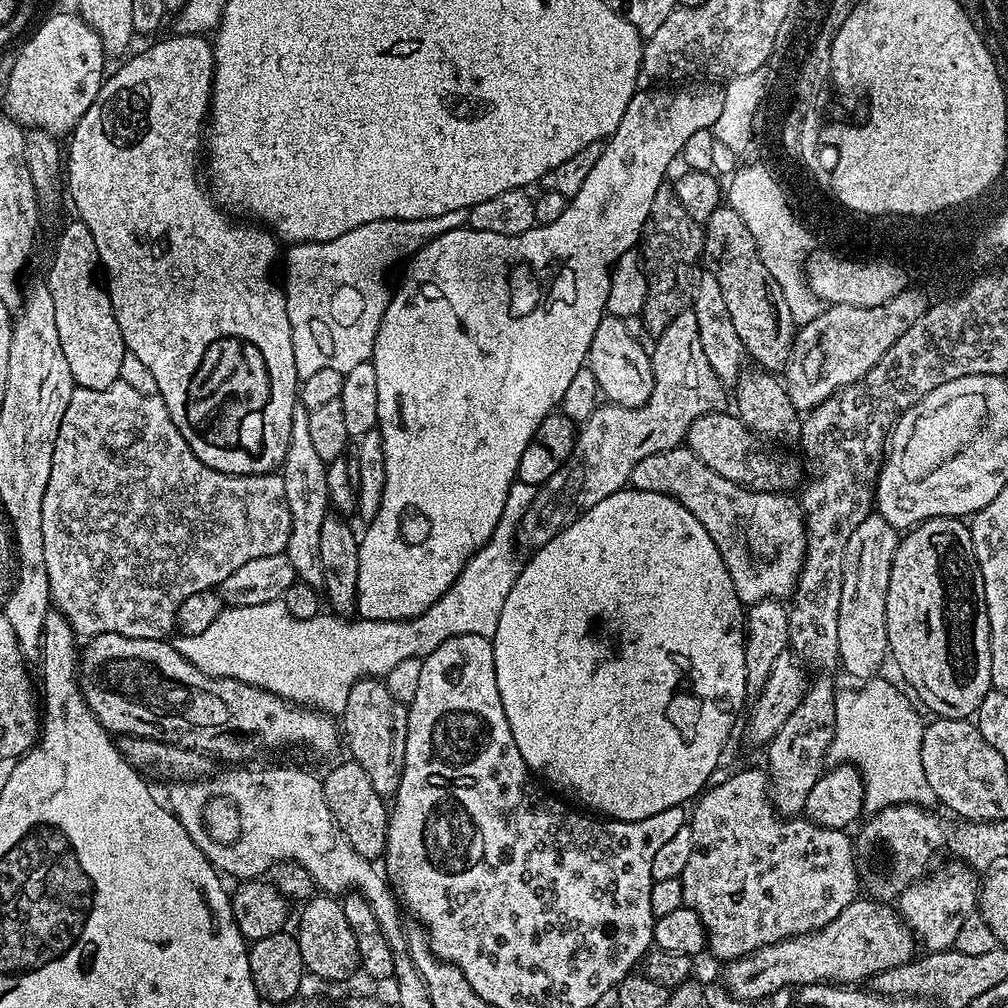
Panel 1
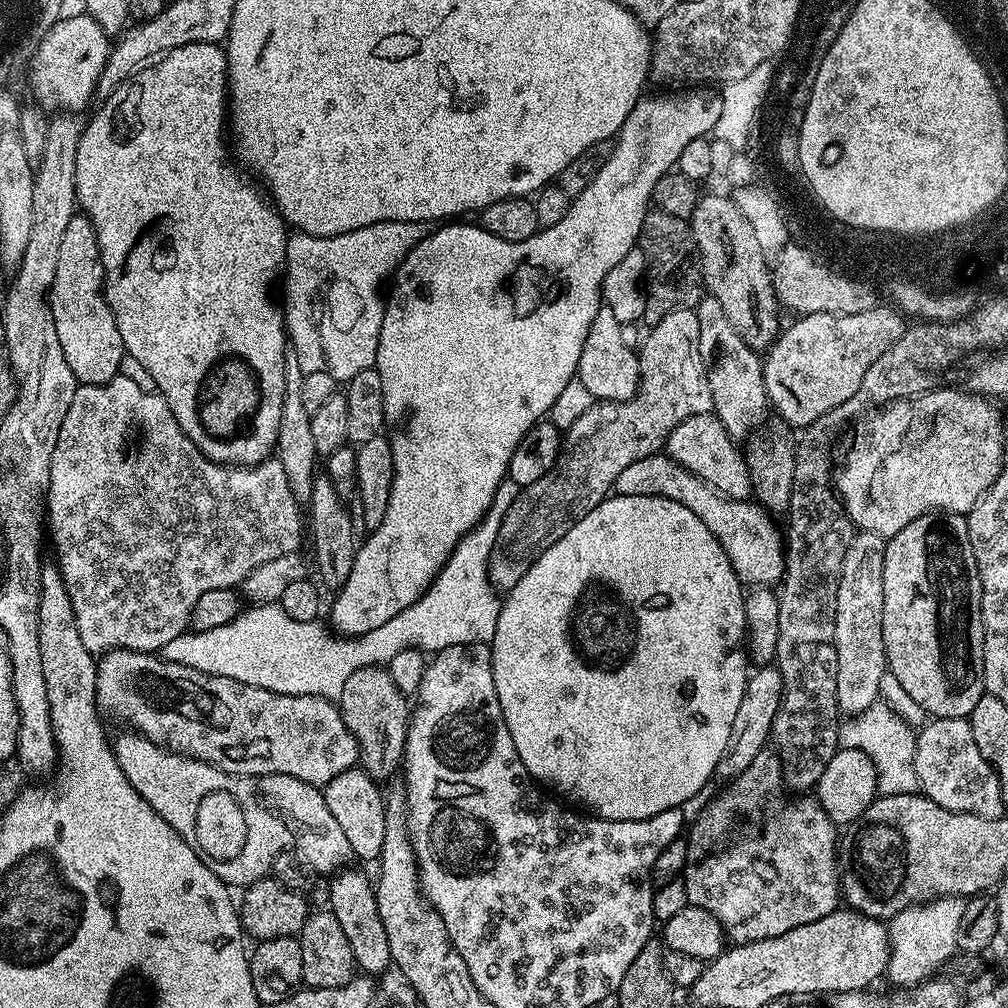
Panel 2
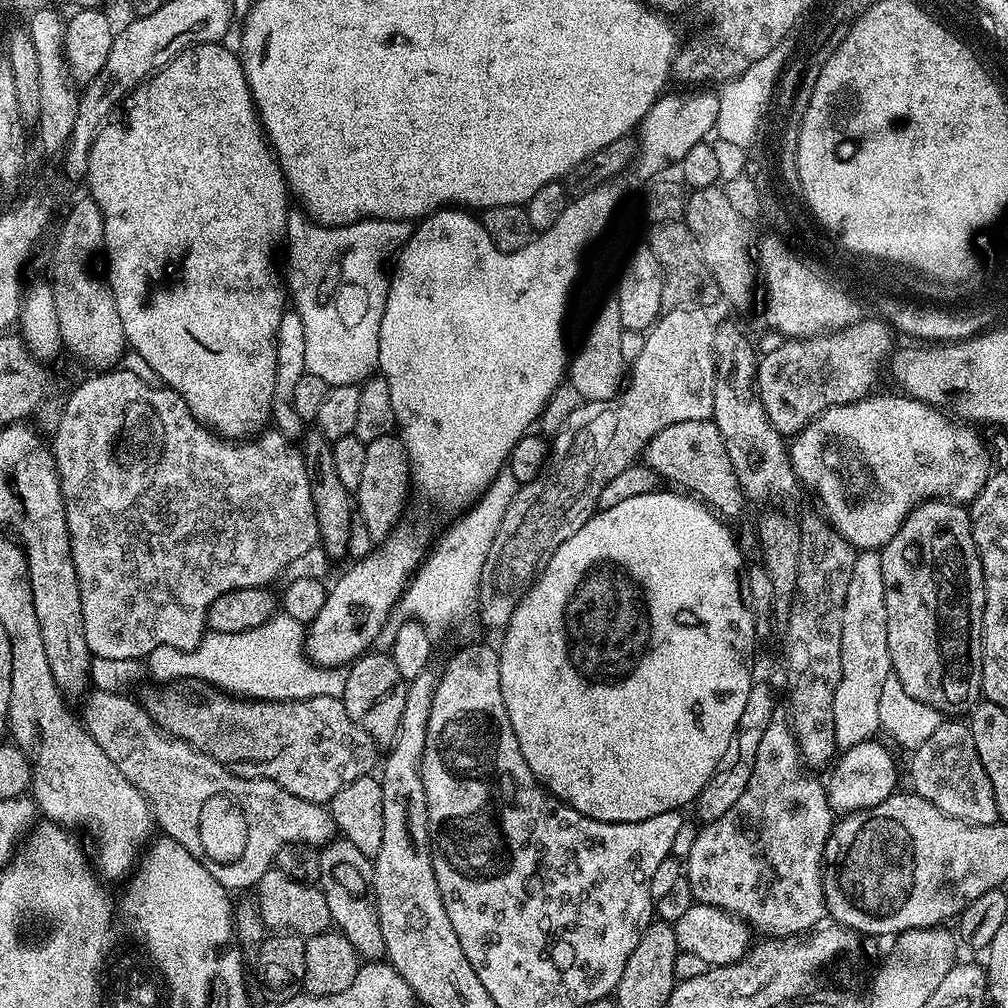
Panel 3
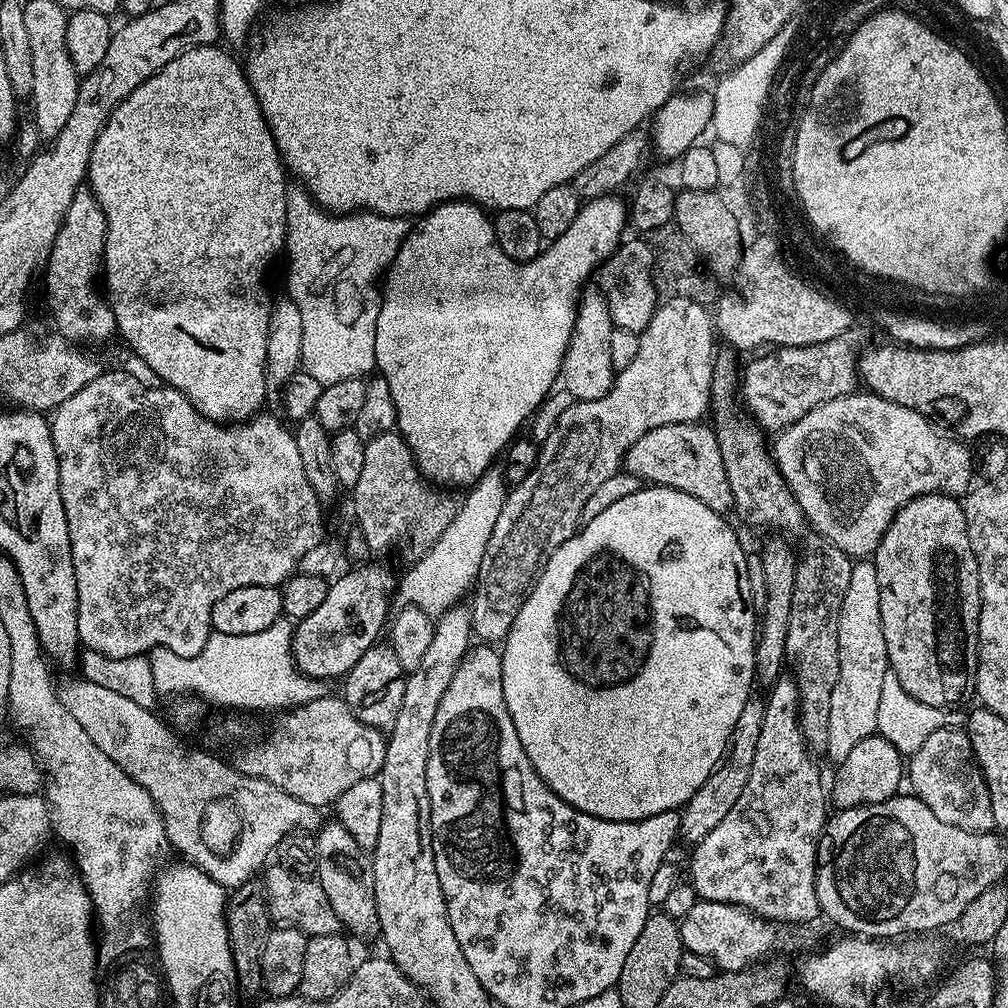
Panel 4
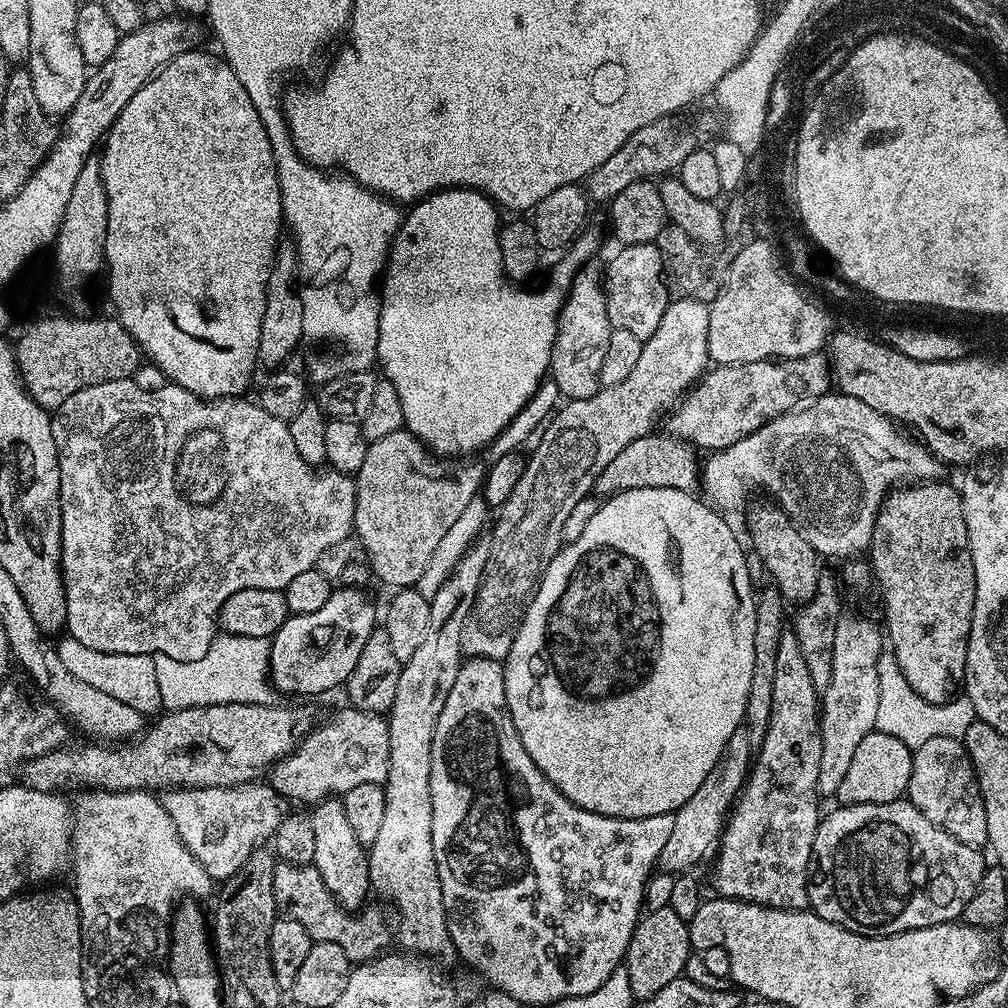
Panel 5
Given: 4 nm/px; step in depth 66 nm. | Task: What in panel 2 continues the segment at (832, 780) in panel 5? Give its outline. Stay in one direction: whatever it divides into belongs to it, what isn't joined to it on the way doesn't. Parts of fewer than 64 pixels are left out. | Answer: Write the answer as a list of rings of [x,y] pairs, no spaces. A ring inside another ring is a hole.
[[[860,530],[853,535],[845,550],[834,626],[838,658],[837,706],[844,714],[855,714],[877,703],[881,695],[879,682],[888,667],[882,642],[882,566],[885,543],[885,537]]]

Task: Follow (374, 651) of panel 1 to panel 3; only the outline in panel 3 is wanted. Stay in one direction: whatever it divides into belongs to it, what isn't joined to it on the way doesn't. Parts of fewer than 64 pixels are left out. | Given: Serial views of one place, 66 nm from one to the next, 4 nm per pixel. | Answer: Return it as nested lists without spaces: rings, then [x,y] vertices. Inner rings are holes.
[[[505,466],[492,479],[490,486],[479,500],[461,515],[464,517],[454,521],[445,530],[440,545],[427,553],[424,563],[420,565],[416,575],[405,588],[404,595],[388,615],[388,620],[382,626],[375,642],[377,649],[391,649],[394,638],[398,638],[398,630],[402,630],[402,626],[409,621],[416,621],[436,633],[448,632],[451,628],[464,628],[475,616],[477,619],[482,562],[486,562],[486,554],[502,522],[502,514],[506,514],[510,502],[514,502],[519,489],[519,482]],[[274,614],[264,623],[241,632],[209,631],[191,650],[158,646],[158,650],[148,655],[146,664],[160,682],[181,678],[205,680],[225,691],[259,700],[343,697],[346,675],[343,667],[321,667],[313,662],[306,651],[305,625],[283,614]]]

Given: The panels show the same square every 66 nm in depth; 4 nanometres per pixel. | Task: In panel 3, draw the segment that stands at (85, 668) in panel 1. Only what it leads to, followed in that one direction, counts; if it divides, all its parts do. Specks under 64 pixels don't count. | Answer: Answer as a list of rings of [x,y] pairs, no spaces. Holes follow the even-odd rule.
[[[188,678],[167,681],[163,688],[164,692],[148,688],[142,697],[144,708],[152,715],[152,723],[167,735],[185,740],[198,751],[213,756],[236,776],[244,776],[248,780],[274,780],[280,788],[290,790],[295,796],[327,805],[344,784],[354,782],[354,778],[359,776],[369,775],[377,767],[377,744],[370,734],[366,734],[366,730],[362,730],[362,726],[358,726],[358,722],[354,722],[354,718],[350,718],[350,714],[346,714],[341,697],[259,700],[240,694],[232,695],[205,680]]]

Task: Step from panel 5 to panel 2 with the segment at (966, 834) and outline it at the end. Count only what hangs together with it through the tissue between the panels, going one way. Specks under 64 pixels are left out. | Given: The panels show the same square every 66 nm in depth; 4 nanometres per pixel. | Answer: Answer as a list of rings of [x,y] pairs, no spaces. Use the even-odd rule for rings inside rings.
[[[932,718],[916,732],[914,766],[920,783],[919,791],[938,806],[951,812],[974,814],[996,820],[1005,815],[1002,790],[992,764],[978,750],[971,723],[963,720]]]

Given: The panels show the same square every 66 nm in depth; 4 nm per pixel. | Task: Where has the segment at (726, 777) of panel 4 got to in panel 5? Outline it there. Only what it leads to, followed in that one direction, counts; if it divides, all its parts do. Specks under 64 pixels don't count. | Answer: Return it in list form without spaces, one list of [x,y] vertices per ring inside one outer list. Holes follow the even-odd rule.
[[[734,730],[730,734],[730,742],[726,742],[726,750],[722,750],[722,758],[714,762],[714,768],[706,774],[706,779],[694,795],[674,814],[674,830],[670,830],[670,838],[666,838],[666,846],[662,846],[662,854],[658,861],[661,872],[684,874],[707,854],[717,847],[726,821],[740,795],[744,783],[748,780],[750,763],[754,756],[754,746],[742,730]]]

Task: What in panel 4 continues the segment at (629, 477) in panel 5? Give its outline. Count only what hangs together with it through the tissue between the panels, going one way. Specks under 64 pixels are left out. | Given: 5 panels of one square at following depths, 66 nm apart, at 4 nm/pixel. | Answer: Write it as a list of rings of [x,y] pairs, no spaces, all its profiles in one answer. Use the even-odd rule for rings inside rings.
[[[668,423],[648,431],[630,448],[624,458],[625,471],[654,486],[674,488],[698,498],[715,512],[726,514],[733,509],[733,492],[722,462],[715,429],[707,423]]]

